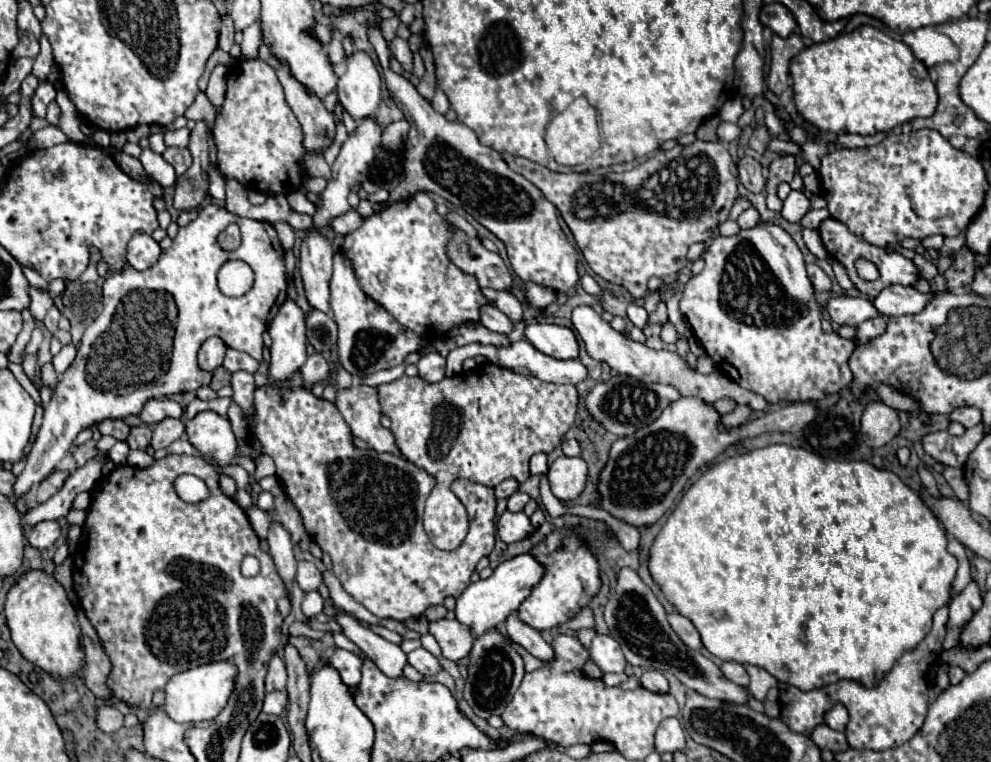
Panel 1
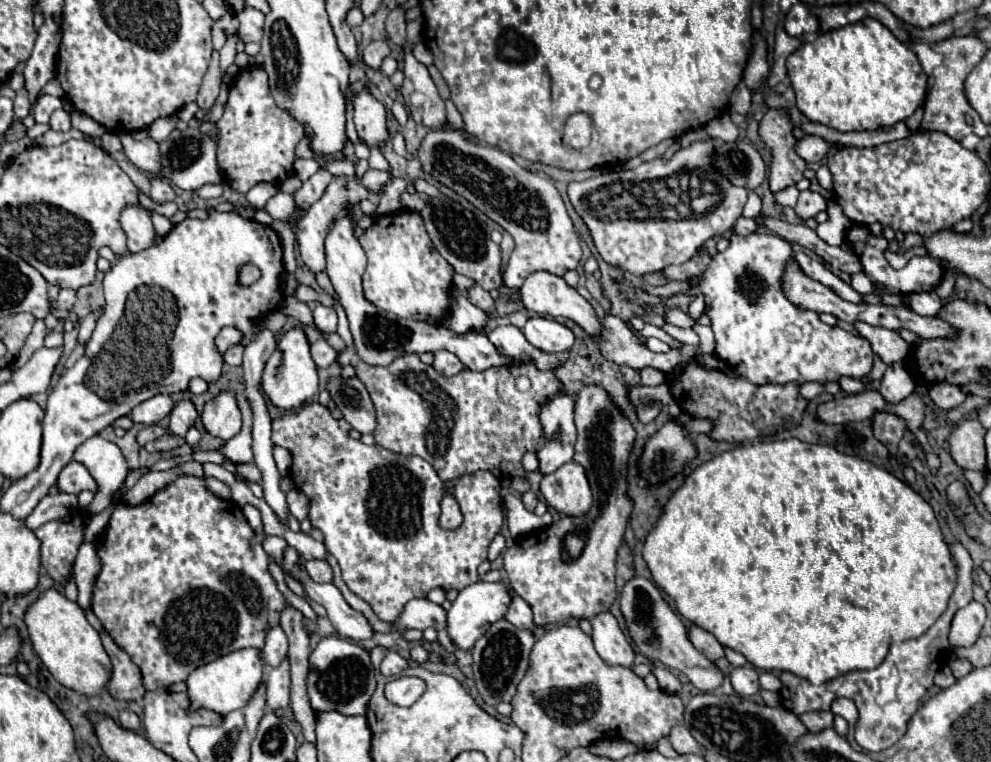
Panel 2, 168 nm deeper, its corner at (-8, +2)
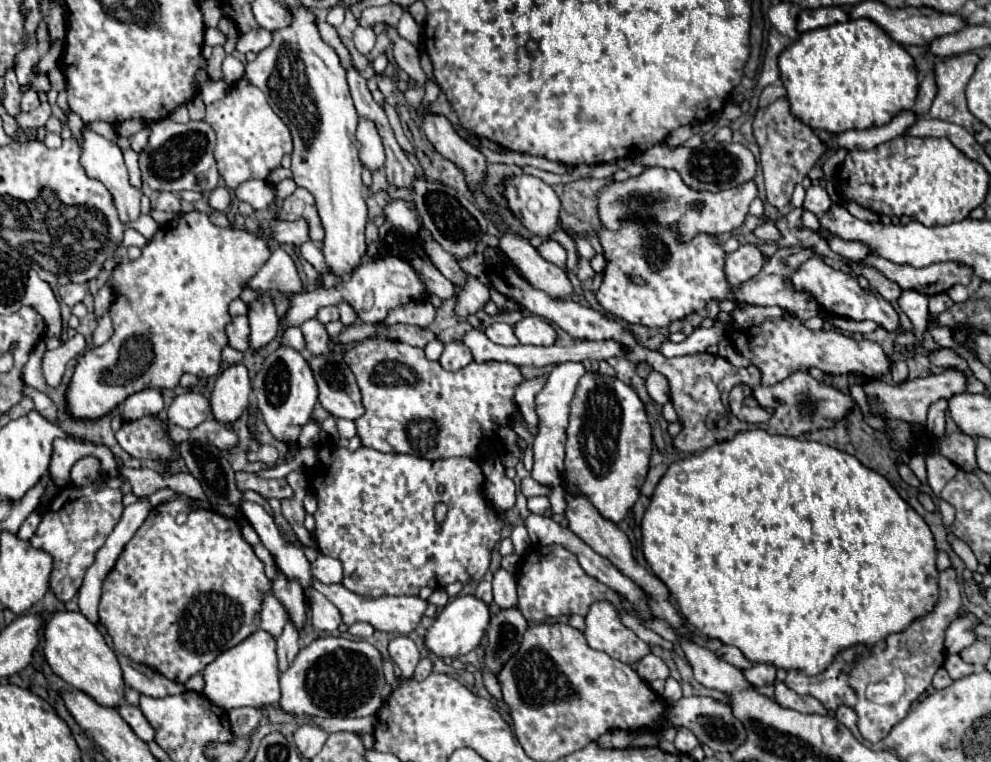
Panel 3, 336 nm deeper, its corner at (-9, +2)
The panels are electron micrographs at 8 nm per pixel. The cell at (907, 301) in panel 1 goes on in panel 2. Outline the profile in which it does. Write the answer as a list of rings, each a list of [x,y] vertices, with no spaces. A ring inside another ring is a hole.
[[[913,292],[905,296],[905,306],[919,316],[937,316],[943,300],[935,292]]]

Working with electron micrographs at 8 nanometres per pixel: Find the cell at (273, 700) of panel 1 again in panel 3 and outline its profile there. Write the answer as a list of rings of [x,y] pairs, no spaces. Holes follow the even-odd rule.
[[[286,622],[282,634],[276,638],[278,642],[278,666],[280,672],[284,672],[288,668],[288,662],[292,662],[292,658],[298,654],[300,644],[298,644],[298,628],[294,626],[294,622]]]

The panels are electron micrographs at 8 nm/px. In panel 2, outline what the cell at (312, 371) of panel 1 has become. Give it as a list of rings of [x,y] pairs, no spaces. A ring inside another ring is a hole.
[[[321,338],[315,344],[311,344],[311,356],[317,364],[317,368],[329,368],[333,362],[337,362],[337,352]]]

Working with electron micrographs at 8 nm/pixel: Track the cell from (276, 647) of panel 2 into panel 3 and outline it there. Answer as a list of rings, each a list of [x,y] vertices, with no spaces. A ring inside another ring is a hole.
[[[268,590],[262,598],[262,610],[260,610],[260,628],[270,632],[274,638],[280,636],[280,630],[286,622],[286,610],[280,604],[280,600],[274,596],[272,590]]]

